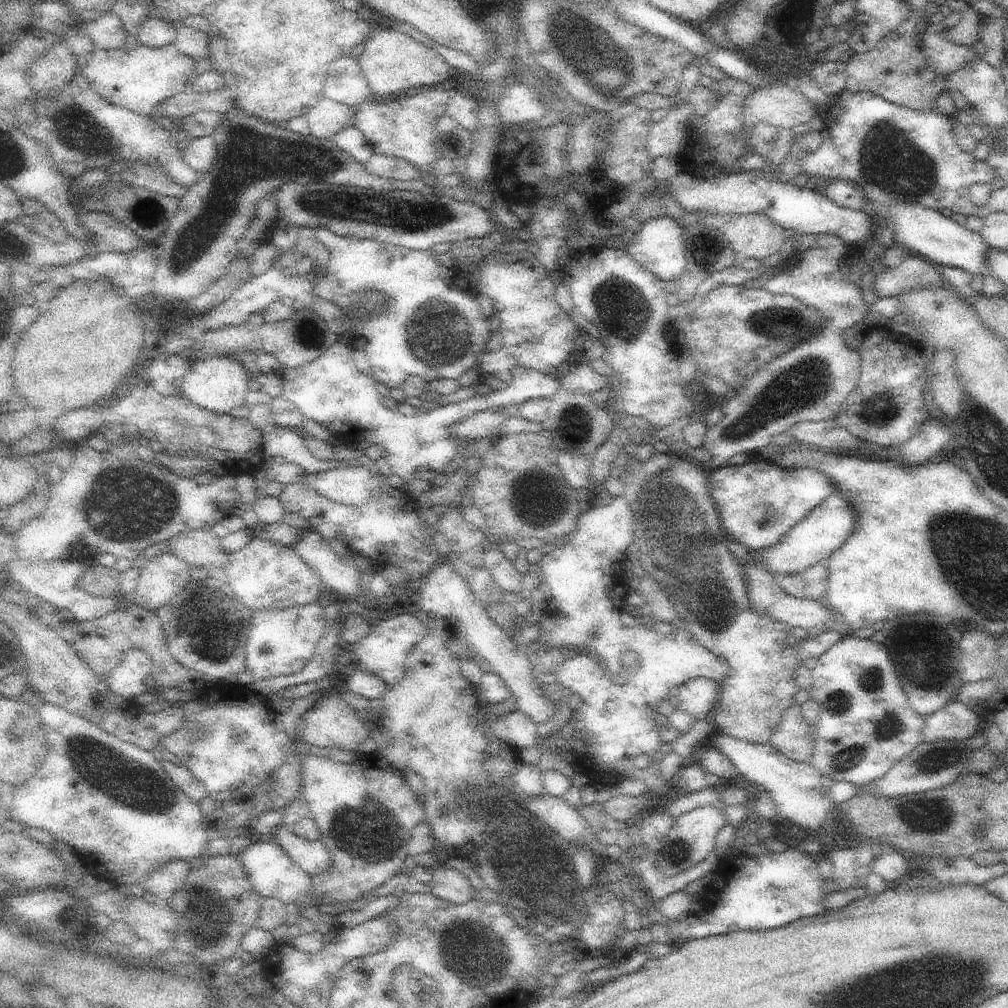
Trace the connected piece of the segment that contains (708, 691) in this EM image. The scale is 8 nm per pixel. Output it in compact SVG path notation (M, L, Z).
M698 677L678 688L674 698L678 706L697 721L708 718L712 709L718 705L720 695L720 684L706 677Z

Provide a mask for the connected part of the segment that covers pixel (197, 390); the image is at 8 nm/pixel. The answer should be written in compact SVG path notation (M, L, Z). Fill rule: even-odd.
M229 355L206 357L192 363L190 372L185 376L181 386L183 393L193 403L216 414L228 413L234 408L244 406L246 395L253 388L252 375L243 367L242 362Z

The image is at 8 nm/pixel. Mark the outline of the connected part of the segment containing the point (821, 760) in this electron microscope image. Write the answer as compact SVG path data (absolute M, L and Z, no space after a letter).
M850 634L822 653L811 670L811 687L808 692L819 702L821 719L815 727L815 753L810 764L823 775L836 781L862 785L883 777L895 764L906 758L923 742L925 720L911 706L904 692L888 649L874 640L860 639Z

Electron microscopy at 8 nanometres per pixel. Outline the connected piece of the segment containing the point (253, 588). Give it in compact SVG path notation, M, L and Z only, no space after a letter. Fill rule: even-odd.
M252 540L238 552L229 554L229 562L221 574L231 586L236 598L240 598L250 610L268 608L291 609L312 604L323 597L323 580L292 547L265 541Z

